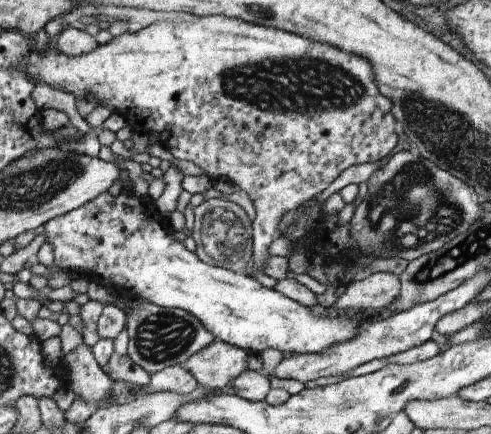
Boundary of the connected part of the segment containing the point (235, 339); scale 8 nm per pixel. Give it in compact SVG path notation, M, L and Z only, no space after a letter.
M122 190L117 196L112 196L108 191L98 194L93 200L90 200L87 204L72 210L71 212L65 213L61 216L53 217L48 220L41 231L45 234L46 242L49 242L53 247L54 252L54 264L63 269L67 269L73 274L80 275L81 277L87 278L93 283L100 284L104 286L107 290L112 290L118 295L122 295L126 298L145 298L151 304L160 307L169 307L170 309L183 309L187 312L196 316L202 323L203 326L214 334L217 341L225 341L227 344L245 349L249 354L259 355L263 350L267 348L275 348L275 350L280 350L285 354L305 354L305 353L319 353L325 350L325 347L331 346L333 343L345 342L346 340L351 340L356 335L360 323L353 318L353 316L345 316L344 312L338 314L327 313L321 316L315 316L309 307L303 306L300 303L285 297L282 293L275 291L274 289L269 289L261 285L255 278L236 273L235 271L230 271L229 269L223 267L214 267L210 264L204 263L196 253L189 251L183 241L176 240L173 235L173 228L169 224L167 216L161 214L160 210L157 208L155 201L151 197L138 197L132 193L126 193Z

